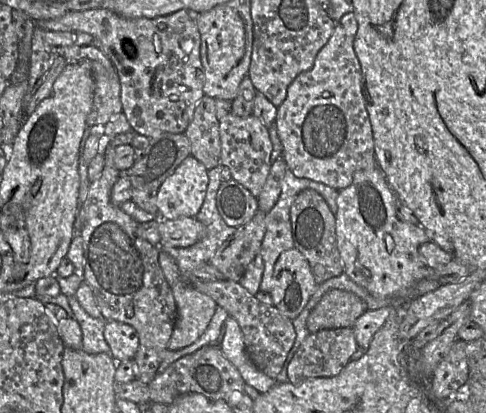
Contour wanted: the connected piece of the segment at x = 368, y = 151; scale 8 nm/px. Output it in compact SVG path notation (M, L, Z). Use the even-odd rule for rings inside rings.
M352 11L335 23L332 35L318 52L312 68L300 73L288 86L285 100L277 107L275 120L283 147L282 156L293 174L337 190L348 187L355 172L377 167L372 128L362 89L361 66L353 47L357 29L358 23Z

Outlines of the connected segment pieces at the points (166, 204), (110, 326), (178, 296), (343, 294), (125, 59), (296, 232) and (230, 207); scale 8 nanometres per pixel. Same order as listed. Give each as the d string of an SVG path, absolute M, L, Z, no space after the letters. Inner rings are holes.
M192 155L186 157L160 186L157 207L161 219L195 217L208 187L208 170Z
M108 320L105 323L104 337L116 362L131 360L135 357L139 348L139 335L131 325Z
M164 250L159 251L159 264L177 305L177 320L167 349L180 350L200 338L218 305L182 279L175 259Z
M331 289L310 312L307 328L310 333L344 327L352 328L355 321L367 310L366 302L353 292Z
M106 8L68 11L59 18L35 21L36 26L51 31L82 31L94 36L111 60L120 81L122 113L134 132L157 137L167 132L180 134L186 131L196 104L204 96L204 71L200 58L200 32L197 26L199 13L179 10L157 18L124 18Z
M307 188L295 198L290 218L294 247L308 260L316 283L319 285L344 272L344 266L337 248L336 216L327 202L316 190Z
M233 178L221 183L216 206L226 224L232 227L246 224L259 210L258 198Z

